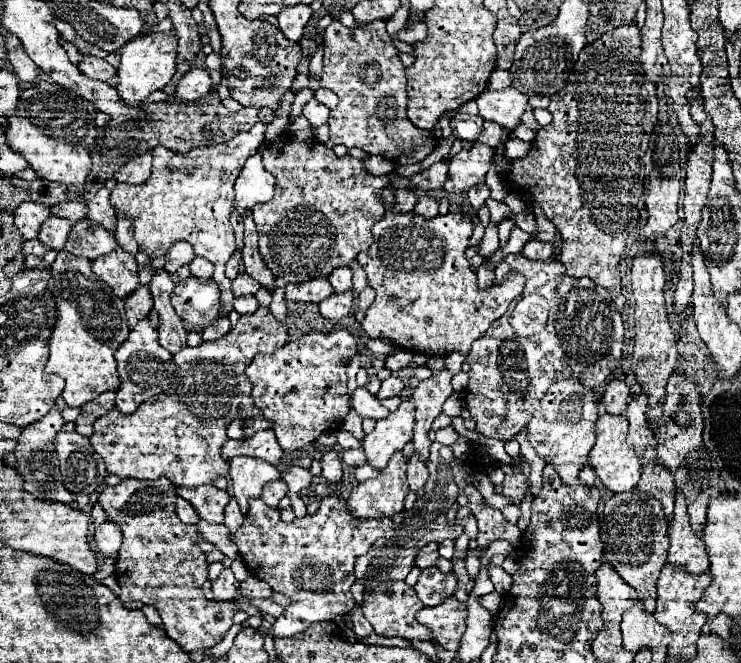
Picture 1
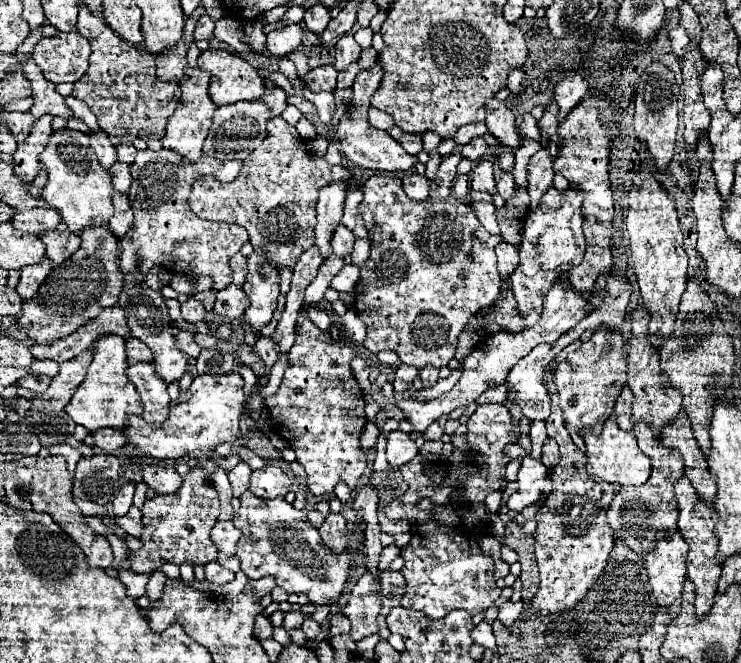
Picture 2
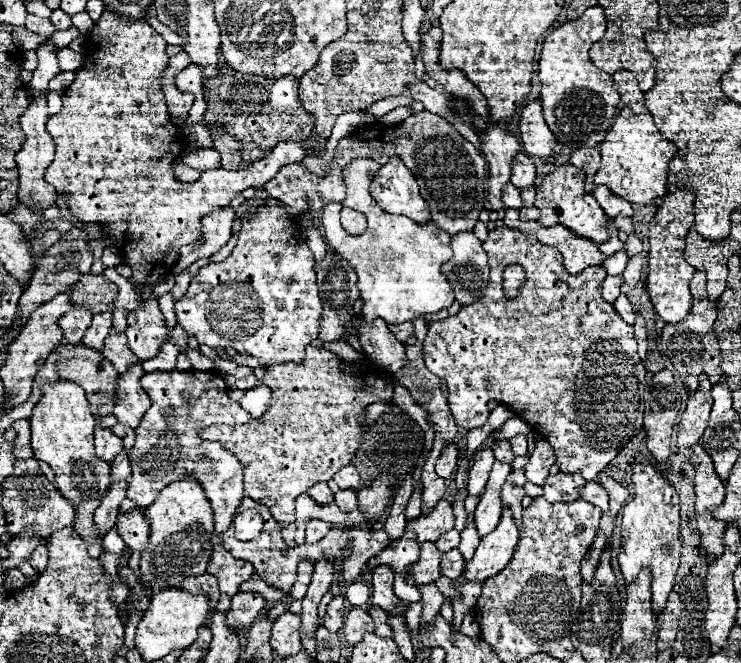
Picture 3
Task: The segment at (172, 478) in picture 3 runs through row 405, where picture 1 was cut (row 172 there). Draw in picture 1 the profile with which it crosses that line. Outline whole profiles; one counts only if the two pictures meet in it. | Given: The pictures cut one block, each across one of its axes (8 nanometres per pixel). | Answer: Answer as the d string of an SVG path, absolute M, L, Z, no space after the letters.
M258 122L248 132L238 132L232 140L216 146L202 146L186 154L156 146L152 150L152 176L142 186L116 184L110 194L110 204L118 216L126 216L134 226L138 250L160 258L168 252L174 240L186 240L198 256L204 256L216 266L216 282L220 286L222 304L232 304L230 278L224 274L226 262L236 250L234 230L230 226L230 210L234 204L234 180L240 174L246 158L264 142L268 124Z

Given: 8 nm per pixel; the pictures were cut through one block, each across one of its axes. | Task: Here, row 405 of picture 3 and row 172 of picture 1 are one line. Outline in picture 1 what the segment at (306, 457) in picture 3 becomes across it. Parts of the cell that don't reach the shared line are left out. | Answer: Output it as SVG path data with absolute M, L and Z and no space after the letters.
M280 136L280 138L272 140L272 142L264 142L264 144L260 146L260 150L262 150L262 156L264 156L264 166L266 166L266 170L268 170L270 174L274 174L274 178L276 178L276 194L274 194L272 200L268 200L268 202L264 202L264 204L256 204L256 206L252 208L252 214L254 214L256 230L258 230L258 236L260 236L260 254L262 254L264 262L266 262L266 266L272 270L272 274L274 274L276 278L284 278L286 282L294 282L294 284L300 284L300 282L306 282L306 280L314 280L314 278L326 278L326 276L330 276L336 268L340 268L340 266L350 266L350 264L356 260L356 256L358 256L360 250L368 250L368 248L370 248L370 244L372 244L372 226L374 226L374 224L384 216L384 212L386 212L386 204L382 202L382 190L386 190L388 186L392 186L390 176L386 176L386 174L384 174L384 176L372 176L372 174L364 168L362 160L352 158L352 156L342 156L342 158L338 158L332 150L328 150L328 148L326 148L324 144L320 144L318 140L304 140L304 142L300 142L300 140L290 138L290 136Z

